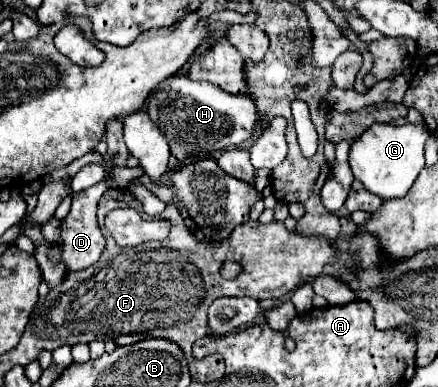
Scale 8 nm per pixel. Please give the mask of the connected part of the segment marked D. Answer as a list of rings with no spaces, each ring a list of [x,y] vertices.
[[[112,167],[112,173],[110,173],[110,179],[104,179],[100,183],[96,183],[94,187],[88,187],[86,191],[82,193],[76,193],[72,195],[72,209],[68,213],[68,217],[62,220],[61,233],[58,239],[58,246],[61,251],[62,259],[64,259],[64,265],[66,265],[66,271],[82,271],[90,265],[94,265],[102,251],[104,251],[104,245],[106,245],[106,239],[98,227],[98,219],[96,219],[96,207],[102,199],[102,195],[110,189],[110,187],[126,187],[130,179],[142,175],[142,167]]]

